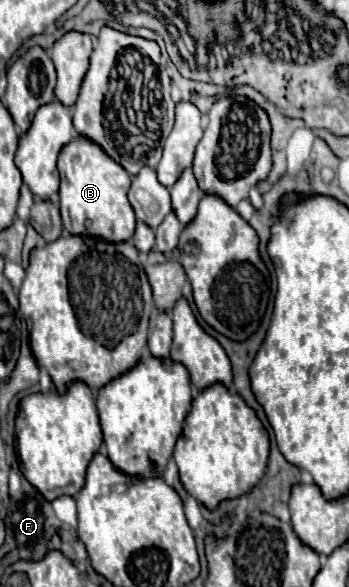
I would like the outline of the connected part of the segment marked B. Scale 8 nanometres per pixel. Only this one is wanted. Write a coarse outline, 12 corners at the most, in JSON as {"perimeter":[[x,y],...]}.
{"perimeter":[[92,141],[58,159],[64,231],[130,241],[132,177]]}

